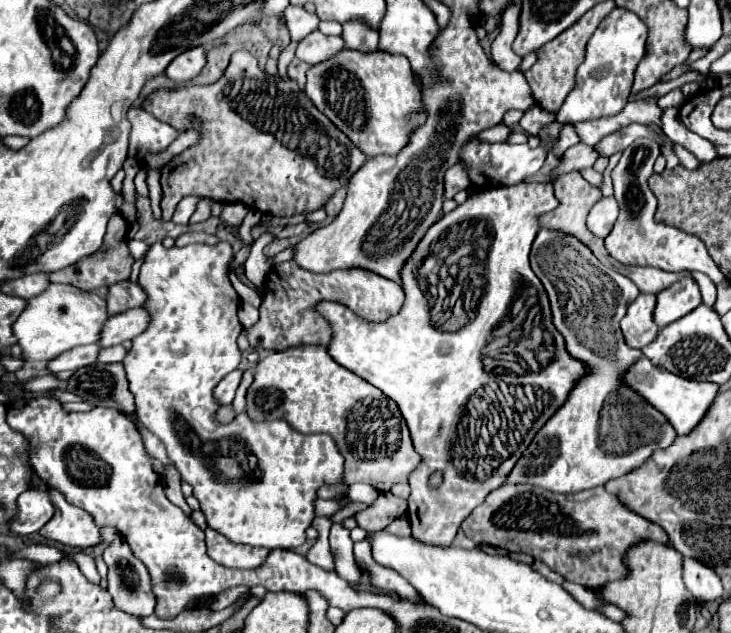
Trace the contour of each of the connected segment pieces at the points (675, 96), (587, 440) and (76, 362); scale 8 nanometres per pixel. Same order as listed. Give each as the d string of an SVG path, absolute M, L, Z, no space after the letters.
M674 89L674 91L670 91L670 93L666 93L666 95L662 95L662 97L658 99L658 107L660 107L660 109L680 107L682 101L684 101L684 99L680 99L680 89Z
M538 231L530 251L530 265L546 287L554 325L564 335L570 355L588 361L590 375L580 379L566 405L536 433L506 483L526 483L570 495L600 487L640 467L654 449L668 447L676 439L676 431L664 415L620 383L620 375L628 365L642 357L642 351L624 343L618 325L628 305L638 297L638 287L628 277L604 267L578 239L560 235L560 231Z
M82 345L82 347L74 347L70 351L60 353L56 359L48 361L48 371L50 373L60 373L66 369L80 369L86 365L92 365L96 361L100 347L98 345Z

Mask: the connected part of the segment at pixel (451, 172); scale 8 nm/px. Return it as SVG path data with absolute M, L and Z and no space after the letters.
M456 163L454 167L450 167L446 171L444 177L444 185L446 185L446 193L444 197L452 199L460 189L466 189L470 185L470 177L468 177L468 169L464 163Z

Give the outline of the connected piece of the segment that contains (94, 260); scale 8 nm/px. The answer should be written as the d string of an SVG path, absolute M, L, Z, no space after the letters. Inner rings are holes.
M114 213L112 219L108 221L108 229L106 229L106 235L104 235L104 247L106 249L98 249L96 253L80 259L76 265L70 265L70 267L64 267L60 271L52 271L48 273L50 281L58 281L58 283L70 283L74 287L80 287L84 291L92 291L92 289L98 289L98 287L108 287L112 283L118 283L118 281L124 281L128 279L130 275L130 267L134 263L134 257L128 253L128 247L126 247L126 233L128 233L128 223L126 219L120 215L120 213Z

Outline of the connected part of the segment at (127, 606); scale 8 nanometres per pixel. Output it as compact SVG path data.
M124 539L112 541L104 549L102 557L108 565L108 591L116 603L116 607L120 607L122 611L128 611L132 615L138 615L138 617L152 615L154 607L156 607L156 599L150 589L150 575L148 575L148 569L134 555L130 555L128 543L124 543Z

